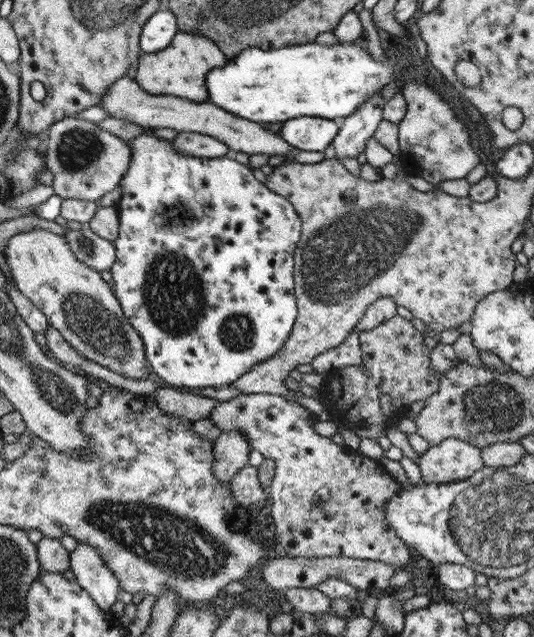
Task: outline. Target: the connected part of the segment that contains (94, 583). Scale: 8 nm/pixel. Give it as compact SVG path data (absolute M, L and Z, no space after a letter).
M85 541L77 542L76 548L70 552L70 569L75 574L76 583L91 595L99 610L109 612L117 601L121 584L113 570L106 565L104 558L98 554L98 550Z

